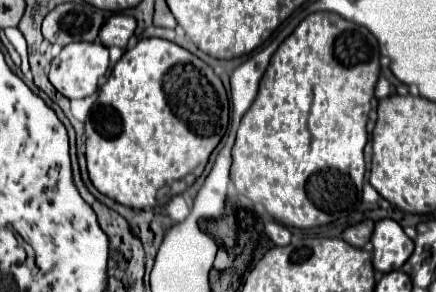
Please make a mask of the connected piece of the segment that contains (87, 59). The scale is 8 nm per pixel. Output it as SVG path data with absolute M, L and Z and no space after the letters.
M72 43L66 45L58 57L54 57L50 67L50 83L68 99L84 99L94 95L100 77L108 69L108 49L102 43Z

